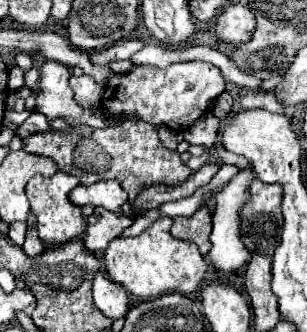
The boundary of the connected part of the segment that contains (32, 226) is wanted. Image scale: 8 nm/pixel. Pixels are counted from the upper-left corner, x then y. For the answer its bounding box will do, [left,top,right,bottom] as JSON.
[24,212,44,256]

